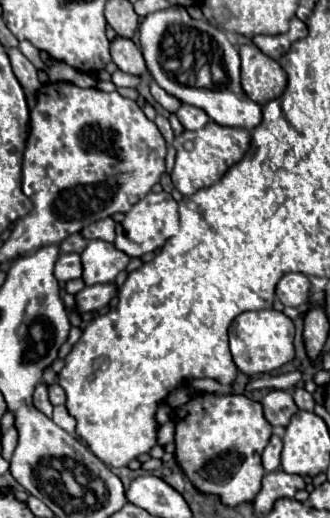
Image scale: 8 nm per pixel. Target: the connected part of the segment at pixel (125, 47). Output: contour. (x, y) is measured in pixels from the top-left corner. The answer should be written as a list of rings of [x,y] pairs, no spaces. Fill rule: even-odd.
[[[115,36],[111,40],[111,56],[113,62],[127,74],[135,74],[135,76],[143,76],[147,72],[145,66],[145,58],[141,54],[141,48],[137,44],[133,44],[133,40]]]

